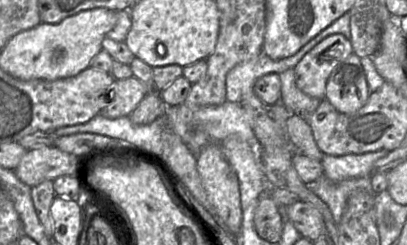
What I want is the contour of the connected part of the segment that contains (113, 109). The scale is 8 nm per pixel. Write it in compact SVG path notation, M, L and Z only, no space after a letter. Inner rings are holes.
M136 77L115 80L110 91L113 91L113 100L99 113L115 119L129 116L147 94L147 88Z

